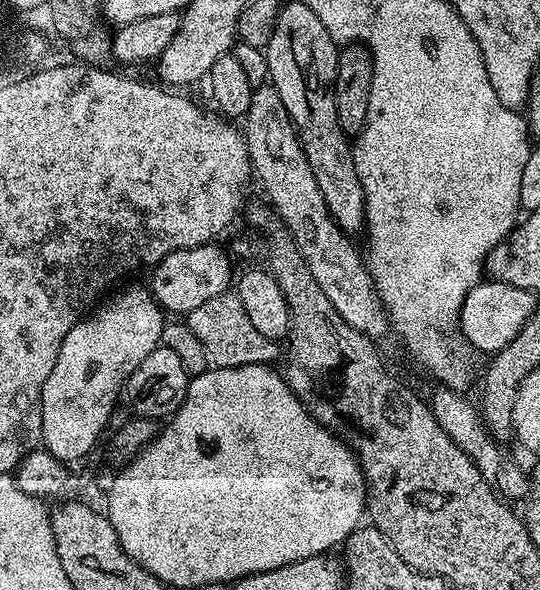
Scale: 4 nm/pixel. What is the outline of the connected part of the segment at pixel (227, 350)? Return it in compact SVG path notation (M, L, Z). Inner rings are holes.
M226 293L219 297L211 297L211 301L203 301L199 309L187 316L191 333L199 337L203 349L207 349L209 362L215 367L238 367L239 365L272 364L277 355L278 344L274 340L263 337L255 325L251 325L247 313L243 310L243 301L235 293Z

